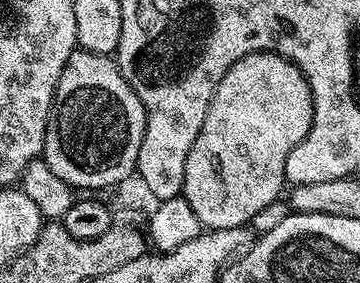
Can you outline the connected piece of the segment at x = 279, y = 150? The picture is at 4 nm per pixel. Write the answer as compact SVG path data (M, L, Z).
M260 51L234 64L218 81L202 129L198 129L198 137L194 137L186 157L182 198L194 209L201 228L209 231L247 228L266 205L279 200L286 187L286 157L310 133L311 124L312 90L295 63L272 51Z

